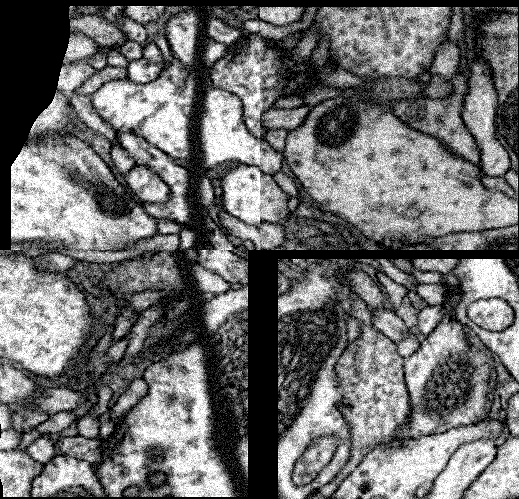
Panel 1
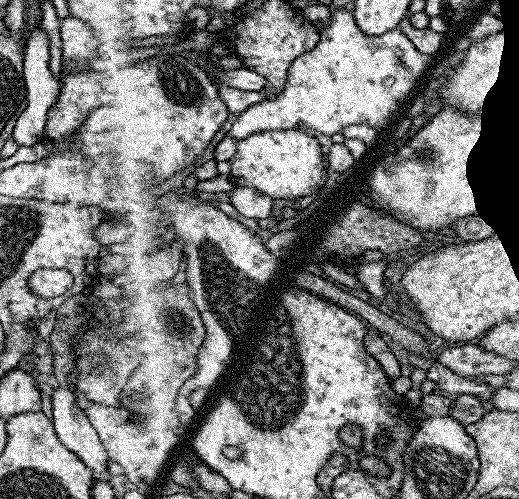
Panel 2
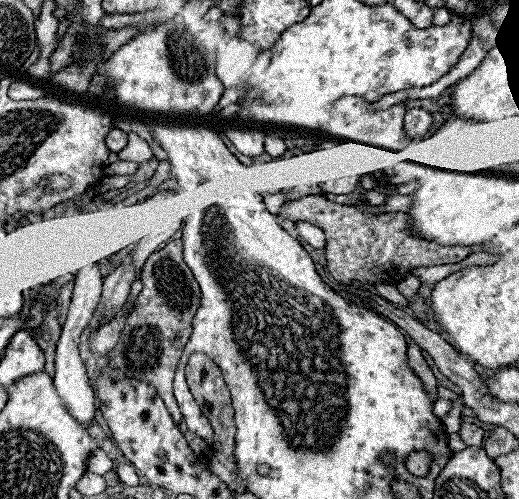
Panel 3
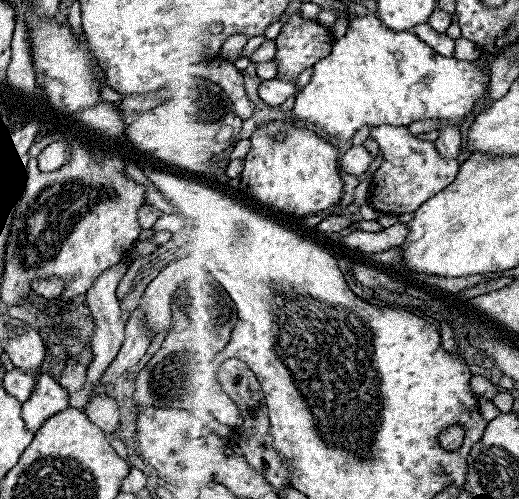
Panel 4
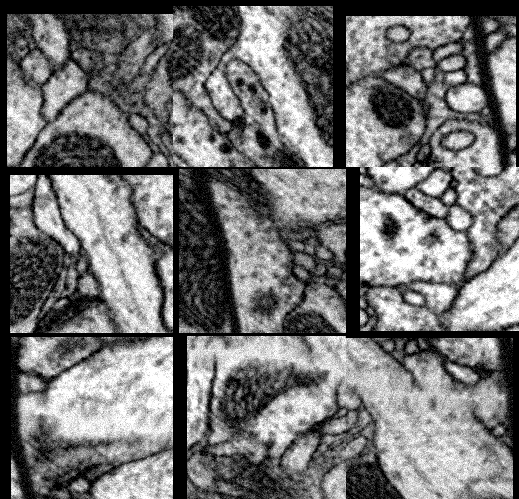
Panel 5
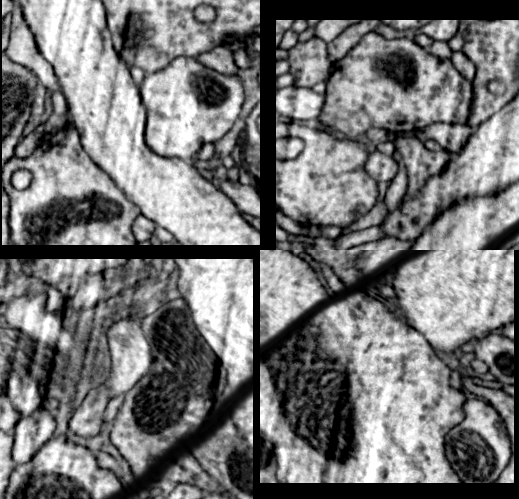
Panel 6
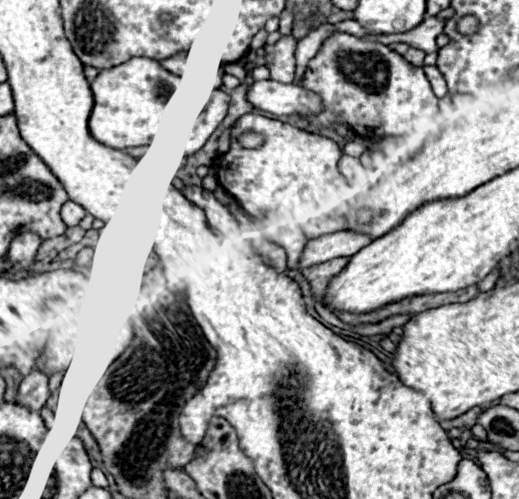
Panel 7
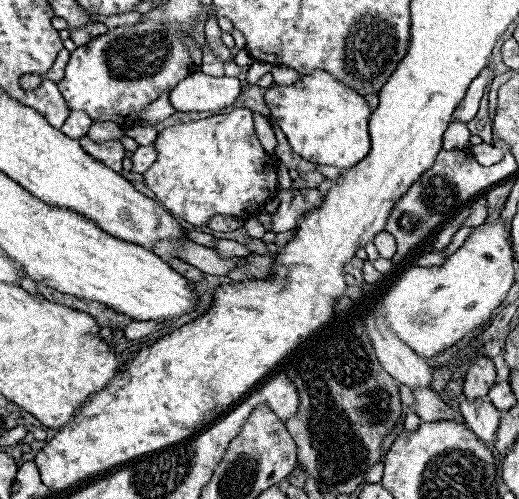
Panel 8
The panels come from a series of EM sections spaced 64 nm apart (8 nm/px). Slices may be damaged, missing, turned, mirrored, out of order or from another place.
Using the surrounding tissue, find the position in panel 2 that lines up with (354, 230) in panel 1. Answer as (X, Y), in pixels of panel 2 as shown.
(161, 191)

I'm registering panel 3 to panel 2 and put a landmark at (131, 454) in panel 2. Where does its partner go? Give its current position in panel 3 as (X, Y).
(126, 424)

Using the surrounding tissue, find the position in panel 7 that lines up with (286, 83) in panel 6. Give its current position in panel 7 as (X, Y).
(255, 78)

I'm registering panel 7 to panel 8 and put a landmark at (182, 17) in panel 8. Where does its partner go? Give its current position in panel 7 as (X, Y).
(314, 24)

